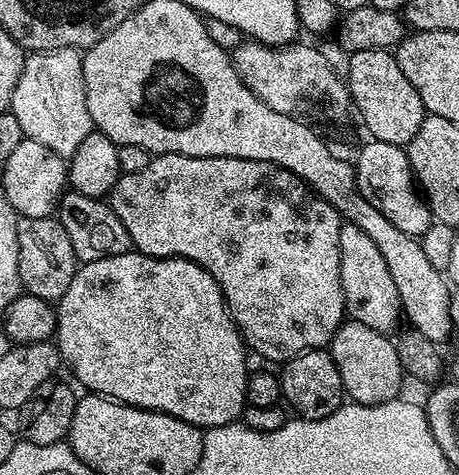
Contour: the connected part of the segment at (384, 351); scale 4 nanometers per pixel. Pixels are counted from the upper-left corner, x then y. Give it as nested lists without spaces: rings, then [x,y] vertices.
[[[352,320],[341,323],[333,341],[327,347],[339,368],[339,380],[343,380],[344,397],[350,403],[358,402],[364,406],[392,402],[398,397],[401,385],[407,382],[407,375],[401,367],[397,343],[389,334],[381,334],[367,324]]]

